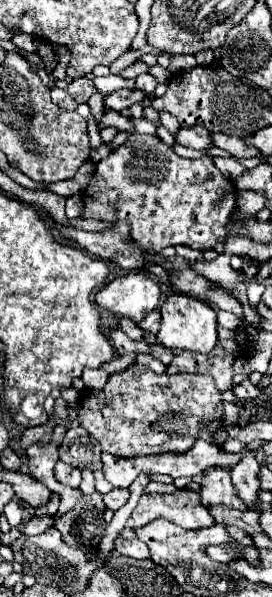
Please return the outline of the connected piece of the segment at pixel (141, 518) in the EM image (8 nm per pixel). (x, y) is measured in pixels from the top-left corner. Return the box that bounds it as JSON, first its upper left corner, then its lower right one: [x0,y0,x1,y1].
[120,489,214,539]

